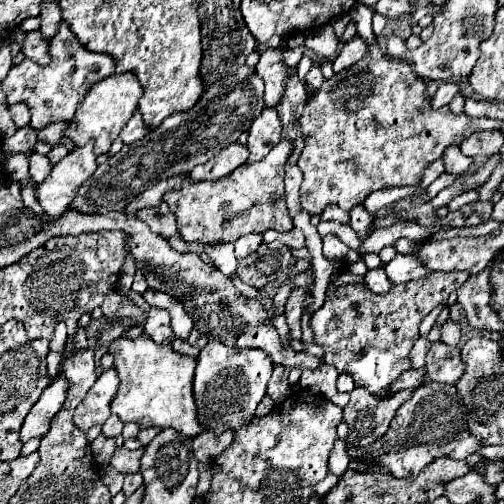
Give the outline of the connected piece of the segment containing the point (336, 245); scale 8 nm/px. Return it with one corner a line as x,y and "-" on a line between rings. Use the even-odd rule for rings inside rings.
326,235
324,237
324,257
326,259
340,259
346,263
356,263
360,259
360,255
348,255
348,247
334,235

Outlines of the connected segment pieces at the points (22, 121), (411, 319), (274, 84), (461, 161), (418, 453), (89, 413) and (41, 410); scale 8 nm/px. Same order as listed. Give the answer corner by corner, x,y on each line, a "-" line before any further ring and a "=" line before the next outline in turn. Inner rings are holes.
24,103
10,105
8,109
10,109
10,115
12,115
12,119
14,119
14,123
16,123
18,127
30,125
30,111
28,111
28,107
26,107
=
466,271
432,273
426,279
416,279
392,289
384,295
372,293
366,285
344,285
326,295
326,303
318,309
310,327
314,341
324,349
324,363
336,367
340,373
352,375
358,387
368,389
376,397
390,397
390,385
410,369
408,353
418,341
418,327
422,319
452,291
466,283
=
266,49
260,55
256,73
264,79
264,85
266,85
266,91
264,91
266,107
278,105
278,99
282,97
284,85
288,79
286,71
288,71
288,67
282,63
282,49
=
448,147
444,151
444,161
446,161
446,173
464,173
474,163
474,159
462,155
458,147
=
428,381
422,387
418,387
412,399
408,399
396,411
396,417
392,419
388,433
370,447
350,447
345,432
345,421
338,425
337,434
340,439
346,441
347,451
352,459
362,459
376,467
388,467
392,469
394,477
414,479
428,463
446,453
452,453
452,459
466,459
468,455
484,447
482,439
470,435
467,416
468,410
454,385
=
108,369
98,377
94,387
76,407
74,423
82,431
88,431
94,425
102,425
110,417
110,401
116,391
118,391
118,375
114,369
=
58,375
54,379
54,383
42,393
42,399
38,399
38,403
32,407
30,415
26,415
24,425
22,425
22,443
26,443
28,439
42,439
48,431
50,431
50,421
52,417
60,411
64,399
66,399
66,387
68,381

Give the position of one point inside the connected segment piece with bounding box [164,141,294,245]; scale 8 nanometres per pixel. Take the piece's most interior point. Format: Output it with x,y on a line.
251,198

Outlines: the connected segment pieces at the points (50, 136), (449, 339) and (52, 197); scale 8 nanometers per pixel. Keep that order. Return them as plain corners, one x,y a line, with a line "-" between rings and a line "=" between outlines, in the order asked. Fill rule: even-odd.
50,123
50,127
44,127
42,131
38,131
38,139
46,141
50,145
58,145
62,139
62,133
66,129
68,123
=
446,321
444,325
442,325
442,341
444,343
448,343
448,345
452,345
452,347
456,347
458,345
458,341
460,341
460,325
458,323
454,323
454,321
=
92,141
84,147
68,153
62,161
58,161
46,181
38,185
36,199
42,205
44,213
50,217
60,217
70,201
76,195
76,189
90,179
90,175
96,171
96,155
92,151

